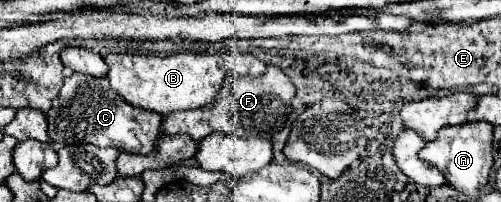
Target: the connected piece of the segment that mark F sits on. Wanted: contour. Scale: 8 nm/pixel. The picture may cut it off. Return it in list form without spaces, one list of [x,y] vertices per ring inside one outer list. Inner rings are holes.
[[[274,64],[266,66],[266,72],[262,76],[230,76],[226,78],[222,90],[216,94],[214,102],[210,106],[198,108],[198,110],[182,110],[174,112],[164,118],[162,132],[164,130],[178,130],[178,134],[188,134],[192,140],[202,140],[210,134],[232,134],[232,136],[258,136],[270,140],[274,134],[278,134],[290,112],[292,112],[292,98],[296,94],[296,88],[292,80],[286,76],[286,72]]]

